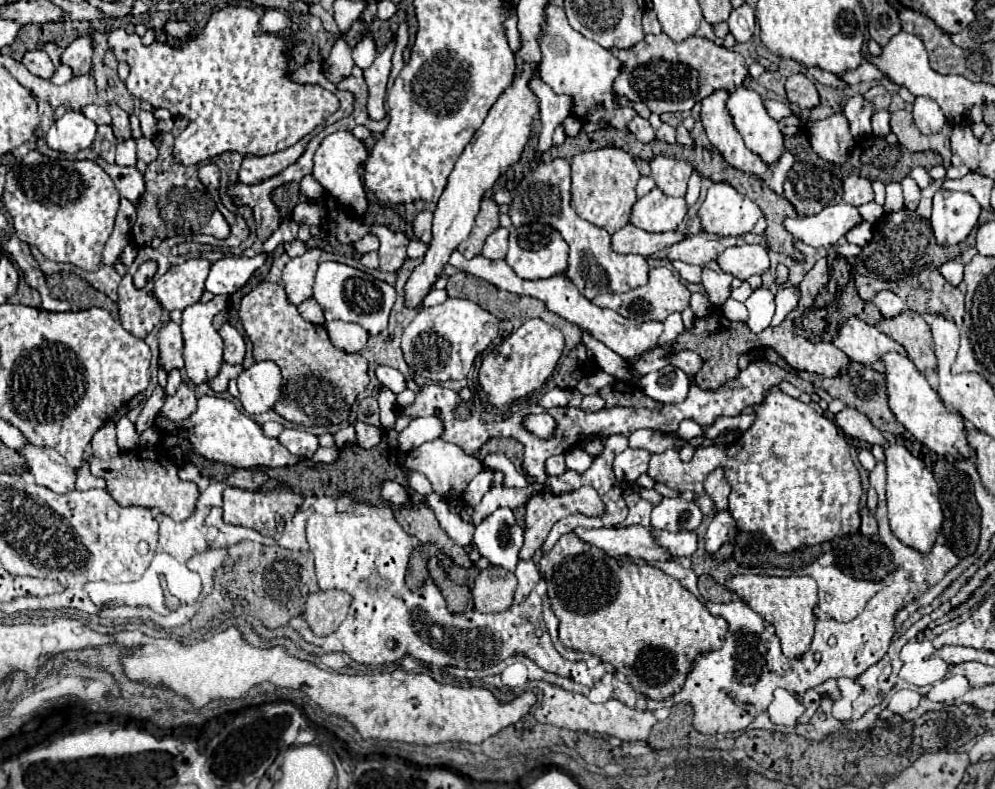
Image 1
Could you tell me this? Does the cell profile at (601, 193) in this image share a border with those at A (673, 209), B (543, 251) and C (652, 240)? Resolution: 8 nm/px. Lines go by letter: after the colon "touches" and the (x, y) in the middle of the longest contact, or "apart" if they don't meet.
A: touches (630, 210)
B: apart
C: touches (619, 228)

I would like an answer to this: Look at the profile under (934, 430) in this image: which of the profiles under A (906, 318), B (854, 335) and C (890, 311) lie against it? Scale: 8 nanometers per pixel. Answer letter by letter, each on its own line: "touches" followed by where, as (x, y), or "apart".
A: touches (914, 365)
B: touches (885, 354)
C: apart

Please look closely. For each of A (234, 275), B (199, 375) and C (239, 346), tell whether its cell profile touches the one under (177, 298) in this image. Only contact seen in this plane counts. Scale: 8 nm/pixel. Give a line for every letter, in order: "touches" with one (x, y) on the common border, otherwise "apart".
A: touches (206, 277)
B: touches (190, 305)
C: apart

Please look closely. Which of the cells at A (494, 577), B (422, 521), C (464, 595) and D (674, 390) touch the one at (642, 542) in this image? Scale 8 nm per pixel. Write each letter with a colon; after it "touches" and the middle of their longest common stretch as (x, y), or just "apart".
A: apart
B: apart
C: apart
D: apart

